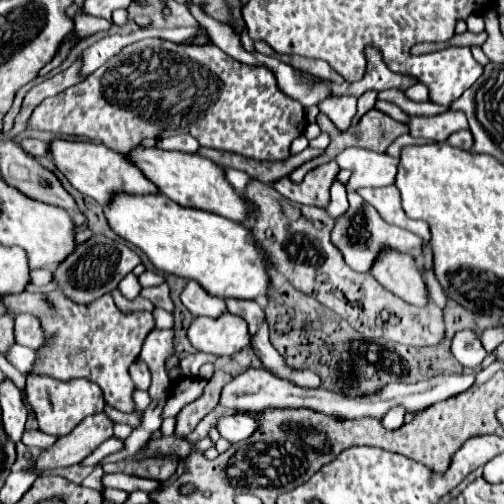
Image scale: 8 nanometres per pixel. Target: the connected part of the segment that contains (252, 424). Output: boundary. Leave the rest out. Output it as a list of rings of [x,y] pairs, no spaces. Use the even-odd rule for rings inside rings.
[[[224,415],[218,421],[216,429],[230,443],[238,443],[242,439],[248,439],[258,429],[258,423],[250,415]]]

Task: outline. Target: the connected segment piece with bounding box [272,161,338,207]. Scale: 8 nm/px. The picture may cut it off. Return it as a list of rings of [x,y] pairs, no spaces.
[[[330,161],[326,165],[320,165],[306,173],[302,183],[294,183],[292,179],[282,177],[272,183],[272,187],[284,195],[286,199],[300,203],[300,205],[316,205],[326,207],[330,203],[330,183],[338,173],[336,161]]]

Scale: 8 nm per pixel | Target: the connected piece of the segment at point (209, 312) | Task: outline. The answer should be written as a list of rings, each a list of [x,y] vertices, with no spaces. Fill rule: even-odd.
[[[188,281],[184,291],[180,293],[180,301],[192,315],[206,315],[206,317],[220,317],[226,311],[226,303],[220,297],[208,295],[196,281]]]

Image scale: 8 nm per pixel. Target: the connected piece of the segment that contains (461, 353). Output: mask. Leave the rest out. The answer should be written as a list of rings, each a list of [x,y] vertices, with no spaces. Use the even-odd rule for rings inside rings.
[[[472,329],[458,331],[452,339],[452,353],[454,357],[464,365],[464,367],[478,367],[484,357],[488,355],[484,345],[480,343],[480,335],[474,333]]]

